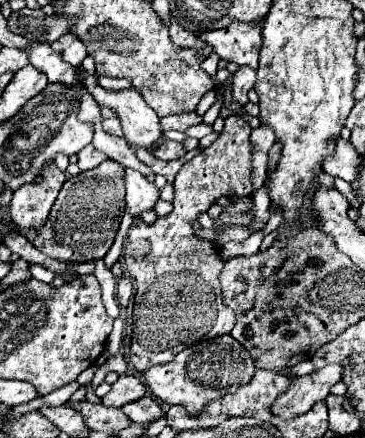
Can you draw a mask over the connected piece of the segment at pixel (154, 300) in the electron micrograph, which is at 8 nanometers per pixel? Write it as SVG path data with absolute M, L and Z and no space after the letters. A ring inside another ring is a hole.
M228 116L224 124L224 132L216 142L212 142L208 148L204 148L198 156L184 162L180 172L174 180L174 210L158 218L154 226L146 224L134 224L128 232L122 260L126 264L126 270L136 280L136 296L134 296L134 334L132 334L132 352L130 352L130 364L138 372L150 370L154 364L166 364L170 362L178 352L182 352L188 344L216 338L222 334L230 334L234 328L234 310L230 310L222 302L222 290L220 290L220 274L222 266L228 262L218 250L214 242L202 240L194 236L194 222L198 222L198 216L206 212L216 198L220 196L248 196L252 192L250 184L250 124L242 116Z

